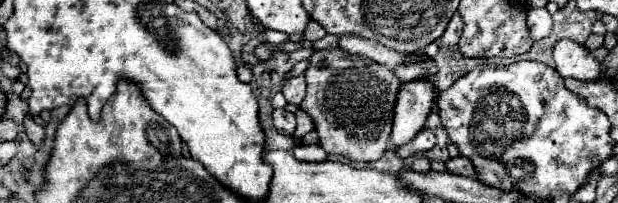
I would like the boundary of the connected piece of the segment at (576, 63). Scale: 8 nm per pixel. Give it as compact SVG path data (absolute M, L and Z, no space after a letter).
M573 40L557 42L553 48L553 60L563 78L575 78L583 82L601 78L601 62L595 60L583 46L573 44Z

